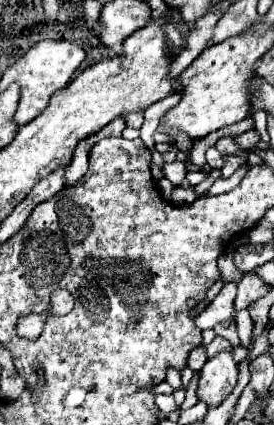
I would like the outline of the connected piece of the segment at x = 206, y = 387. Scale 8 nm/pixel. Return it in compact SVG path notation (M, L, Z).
M223 351L209 359L201 369L199 379L199 399L207 403L207 407L219 407L227 395L231 395L237 383L237 363L233 361L231 351Z

